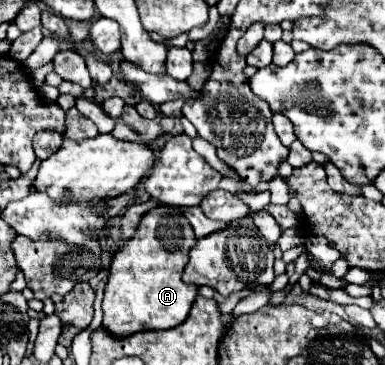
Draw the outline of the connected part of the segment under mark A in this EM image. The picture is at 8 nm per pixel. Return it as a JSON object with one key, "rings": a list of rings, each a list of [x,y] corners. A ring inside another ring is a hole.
{"rings":[[[158,205],[158,209],[152,209],[142,217],[134,237],[124,241],[124,247],[116,253],[112,267],[110,267],[110,277],[104,289],[104,327],[116,335],[116,337],[126,337],[138,331],[148,331],[148,329],[172,329],[180,325],[188,313],[190,307],[198,295],[198,289],[194,285],[186,285],[182,281],[182,269],[188,263],[188,253],[196,245],[194,231],[190,229],[190,223],[184,217],[184,209],[174,209],[172,205]]]}

